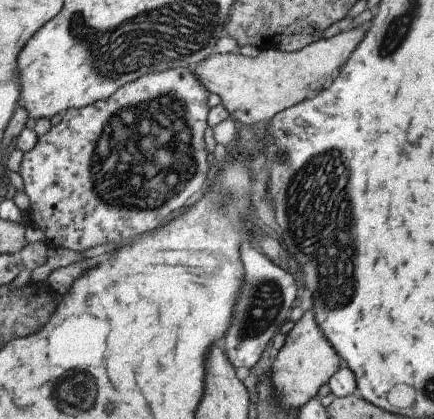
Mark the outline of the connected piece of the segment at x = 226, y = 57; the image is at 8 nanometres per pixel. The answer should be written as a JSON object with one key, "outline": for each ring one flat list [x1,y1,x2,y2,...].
{"outline":[[367,23,364,26,352,26,350,30,336,34,336,36,319,39,317,42,310,42,310,44,300,48,297,52,279,52,273,48,262,49,260,54,254,57,246,57,239,53,210,54,202,60,200,65,192,66,191,71,208,94,213,93,218,96,220,103,234,122,253,125,266,123,272,116,276,116,278,112,282,112,282,110,306,100,316,93,316,88,324,88,336,76,339,76,342,64,348,60,348,54,356,48,356,44,362,38,362,34,366,34,366,29]]}

